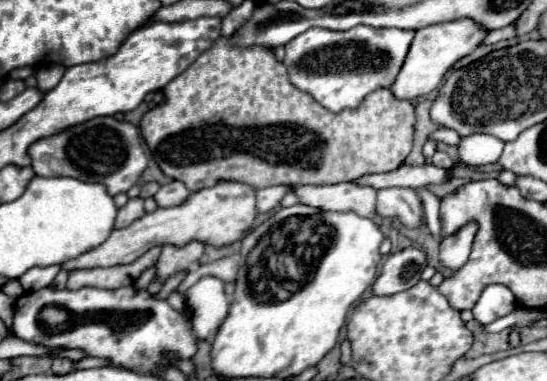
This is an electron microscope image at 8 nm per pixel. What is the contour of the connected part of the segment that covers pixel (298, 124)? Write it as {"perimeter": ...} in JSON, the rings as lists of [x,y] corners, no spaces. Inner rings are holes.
{"perimeter":[[[220,37],[182,75],[178,75],[174,81],[170,81],[162,93],[164,93],[164,103],[150,109],[142,117],[140,131],[142,131],[146,145],[152,151],[154,161],[162,169],[162,173],[172,179],[182,181],[188,187],[188,191],[200,191],[206,187],[214,187],[218,181],[240,181],[240,183],[248,183],[254,189],[262,189],[262,187],[270,187],[270,185],[298,187],[298,185],[306,185],[306,183],[308,185],[332,185],[332,183],[340,183],[340,181],[354,181],[366,173],[386,173],[386,171],[400,167],[412,149],[412,133],[414,133],[416,115],[414,115],[414,107],[410,101],[394,99],[394,95],[388,89],[376,89],[372,95],[368,95],[368,99],[364,99],[364,103],[360,103],[358,109],[332,113],[332,111],[320,107],[320,103],[316,103],[316,99],[312,99],[312,95],[296,89],[290,83],[286,67],[274,57],[274,53],[260,51],[260,47],[252,47],[252,51],[240,51],[240,47],[228,47],[228,37]]]}

